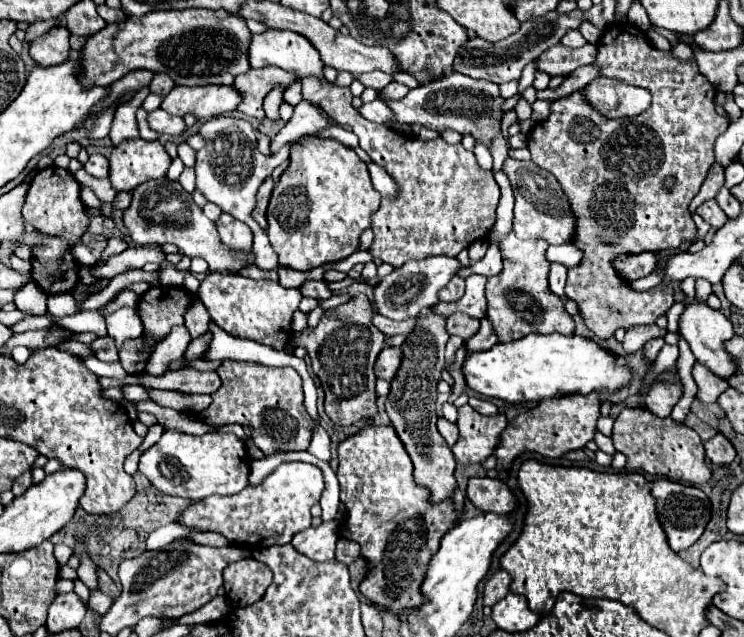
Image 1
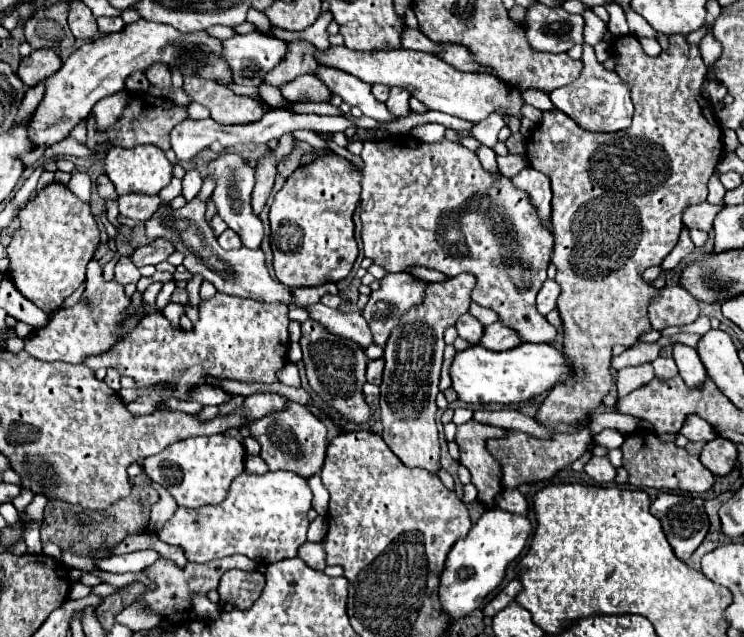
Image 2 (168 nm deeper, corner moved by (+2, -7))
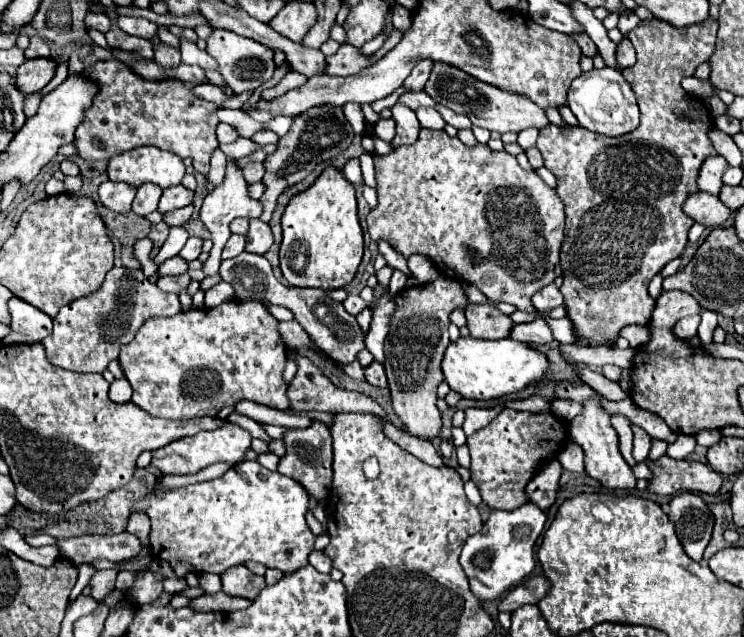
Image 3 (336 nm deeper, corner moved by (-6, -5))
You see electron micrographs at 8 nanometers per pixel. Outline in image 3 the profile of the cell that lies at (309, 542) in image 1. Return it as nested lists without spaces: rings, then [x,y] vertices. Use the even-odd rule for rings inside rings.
[[[317,549],[311,551],[311,555],[309,555],[309,563],[311,563],[317,571],[321,571],[321,573],[329,573],[329,571],[333,569],[331,559],[329,559],[323,551],[317,551]]]

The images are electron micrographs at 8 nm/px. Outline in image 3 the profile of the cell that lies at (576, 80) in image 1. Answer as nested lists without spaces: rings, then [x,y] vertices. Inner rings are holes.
[[[627,37],[617,45],[617,63],[621,65],[621,69],[635,65],[635,47]]]

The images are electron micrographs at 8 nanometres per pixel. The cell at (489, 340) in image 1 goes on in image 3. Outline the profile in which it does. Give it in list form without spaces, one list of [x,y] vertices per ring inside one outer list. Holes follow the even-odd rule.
[[[535,319],[531,323],[513,325],[509,339],[521,341],[527,345],[535,345],[535,343],[549,343],[553,339],[553,335],[551,335],[551,329],[547,327],[547,323],[543,319]]]

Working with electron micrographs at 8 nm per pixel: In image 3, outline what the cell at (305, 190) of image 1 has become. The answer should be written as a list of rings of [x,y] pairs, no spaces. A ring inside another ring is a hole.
[[[327,167],[309,189],[293,195],[283,211],[281,225],[283,225],[283,243],[279,251],[279,261],[281,261],[281,273],[289,281],[289,285],[329,291],[351,283],[363,255],[363,231],[357,219],[355,187],[343,177],[339,169]]]

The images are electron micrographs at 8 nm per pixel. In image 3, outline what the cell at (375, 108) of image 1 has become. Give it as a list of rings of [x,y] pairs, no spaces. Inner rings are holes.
[[[219,123],[217,125],[217,139],[219,139],[219,143],[233,143],[239,139],[239,131],[233,125]]]

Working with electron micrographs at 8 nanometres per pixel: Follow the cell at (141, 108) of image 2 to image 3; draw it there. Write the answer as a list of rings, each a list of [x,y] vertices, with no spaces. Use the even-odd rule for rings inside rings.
[[[117,59],[97,61],[85,73],[99,83],[99,93],[93,99],[93,107],[85,113],[85,121],[77,127],[75,145],[79,157],[89,161],[111,159],[133,147],[155,145],[177,153],[181,159],[191,157],[195,171],[207,175],[211,153],[219,147],[215,137],[219,123],[215,111],[219,105],[195,97],[181,83],[141,79]]]

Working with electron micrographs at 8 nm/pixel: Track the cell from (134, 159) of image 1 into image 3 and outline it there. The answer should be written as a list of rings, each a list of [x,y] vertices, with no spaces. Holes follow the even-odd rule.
[[[135,147],[109,159],[107,175],[111,181],[123,181],[133,187],[155,183],[161,189],[179,185],[185,175],[183,159],[159,147]]]

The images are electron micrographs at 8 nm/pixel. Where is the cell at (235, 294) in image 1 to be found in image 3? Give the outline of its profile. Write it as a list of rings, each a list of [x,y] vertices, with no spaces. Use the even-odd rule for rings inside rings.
[[[225,301],[215,309],[193,309],[177,313],[173,317],[147,319],[135,339],[123,345],[119,363],[125,371],[127,381],[133,387],[133,403],[151,413],[153,417],[165,419],[193,419],[203,415],[217,415],[225,405],[233,405],[239,399],[251,399],[255,403],[287,409],[285,397],[287,383],[283,379],[287,361],[287,345],[279,337],[279,321],[269,313],[263,301]]]

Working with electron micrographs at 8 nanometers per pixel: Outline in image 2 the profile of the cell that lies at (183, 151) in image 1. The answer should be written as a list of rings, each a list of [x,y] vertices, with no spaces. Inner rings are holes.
[[[197,169],[187,171],[187,175],[183,179],[183,197],[185,197],[185,201],[191,201],[199,193],[201,185],[203,185],[203,179],[199,177],[199,171]]]

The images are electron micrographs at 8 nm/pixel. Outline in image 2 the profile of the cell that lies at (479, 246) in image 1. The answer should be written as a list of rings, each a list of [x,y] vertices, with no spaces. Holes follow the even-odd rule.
[[[463,273],[455,279],[429,283],[419,305],[411,307],[399,319],[385,345],[385,369],[381,383],[381,423],[385,427],[383,441],[409,467],[439,471],[439,437],[435,425],[435,397],[439,393],[439,375],[443,363],[443,331],[469,311],[473,275]]]

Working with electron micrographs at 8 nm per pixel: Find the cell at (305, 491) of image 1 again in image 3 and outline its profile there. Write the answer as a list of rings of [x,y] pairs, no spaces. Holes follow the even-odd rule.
[[[243,461],[235,469],[229,469],[223,477],[213,481],[187,485],[183,489],[167,491],[159,497],[151,491],[135,503],[133,511],[147,511],[147,515],[151,517],[153,557],[159,561],[167,561],[179,577],[185,577],[185,573],[221,575],[229,567],[245,561],[257,561],[265,567],[275,567],[283,573],[291,573],[307,565],[307,557],[315,543],[315,535],[305,521],[305,515],[309,511],[309,499],[311,497],[307,497],[303,485],[299,485],[291,477],[269,471],[257,461]]]

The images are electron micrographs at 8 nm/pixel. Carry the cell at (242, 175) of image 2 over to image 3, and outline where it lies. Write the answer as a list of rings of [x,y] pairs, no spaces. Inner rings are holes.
[[[249,219],[249,231],[247,231],[247,247],[245,247],[245,251],[265,255],[271,245],[273,245],[271,227],[265,221],[261,221],[261,219]]]

